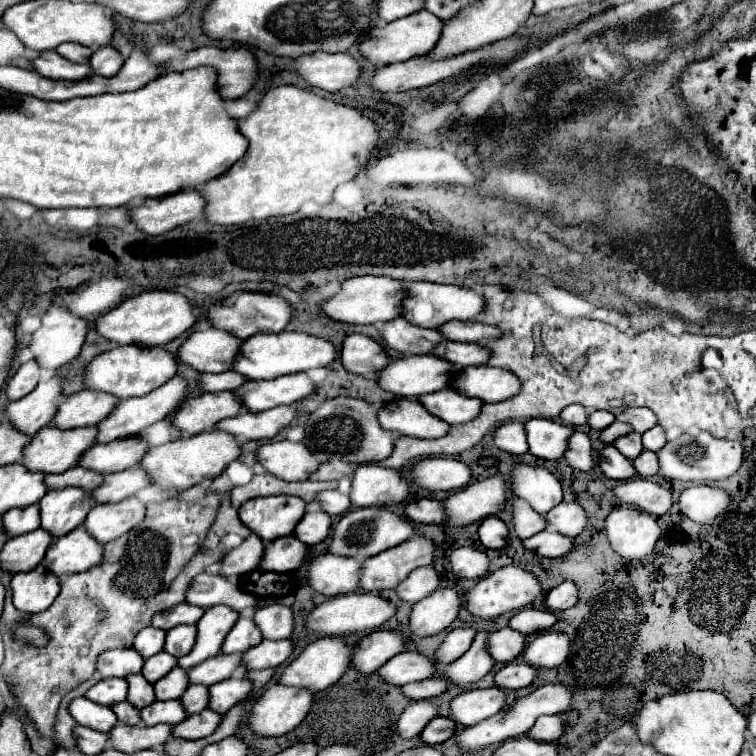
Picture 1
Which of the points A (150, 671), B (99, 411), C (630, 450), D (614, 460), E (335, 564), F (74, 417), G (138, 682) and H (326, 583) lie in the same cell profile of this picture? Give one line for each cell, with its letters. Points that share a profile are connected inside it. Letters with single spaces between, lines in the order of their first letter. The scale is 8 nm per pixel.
A
B F
C
D
E H
G

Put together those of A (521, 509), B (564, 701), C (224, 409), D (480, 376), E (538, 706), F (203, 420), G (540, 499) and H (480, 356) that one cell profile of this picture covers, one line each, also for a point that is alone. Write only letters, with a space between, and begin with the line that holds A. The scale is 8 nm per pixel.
A
B E
C F
D
G
H

